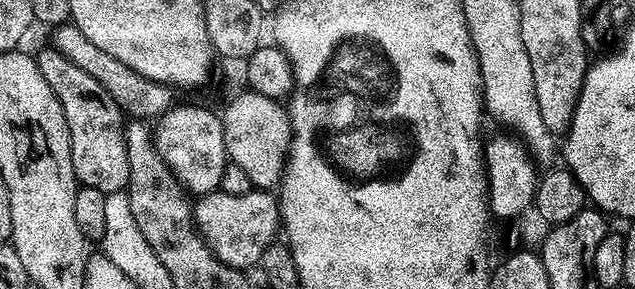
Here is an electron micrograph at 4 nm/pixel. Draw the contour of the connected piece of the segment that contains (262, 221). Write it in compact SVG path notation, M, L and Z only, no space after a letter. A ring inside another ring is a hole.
M220 191L206 193L196 202L195 216L197 228L213 254L223 263L242 271L249 271L252 265L260 266L265 253L278 240L283 225L278 198L269 191L254 191L247 195L227 195Z

